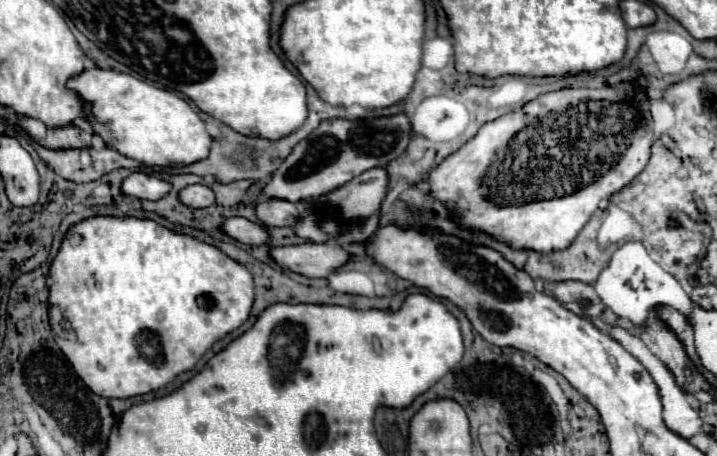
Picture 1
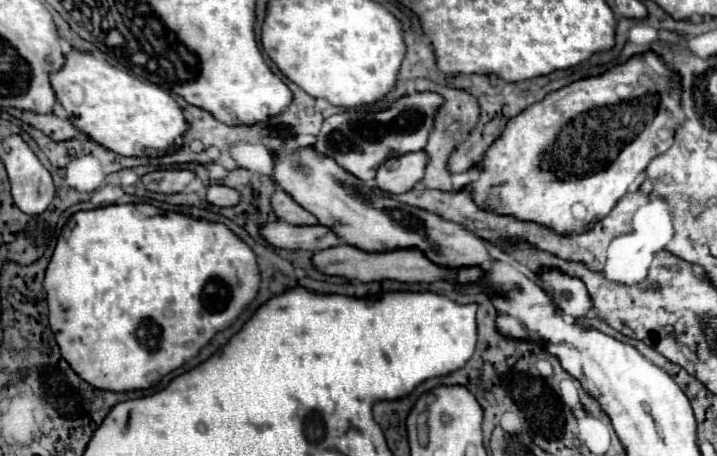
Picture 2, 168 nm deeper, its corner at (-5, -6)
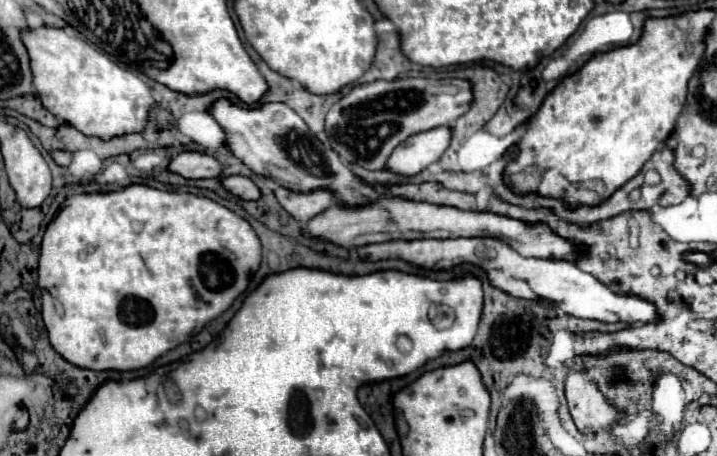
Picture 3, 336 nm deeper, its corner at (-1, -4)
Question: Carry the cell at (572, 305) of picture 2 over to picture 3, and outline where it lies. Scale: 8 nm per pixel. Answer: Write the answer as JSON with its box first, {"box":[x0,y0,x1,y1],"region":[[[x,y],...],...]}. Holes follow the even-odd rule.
{"box":[359,239,661,323],"region":[[[415,239],[415,243],[375,243],[359,247],[363,259],[405,259],[425,269],[451,269],[459,263],[473,263],[487,269],[491,285],[513,297],[535,299],[543,305],[559,307],[563,313],[581,319],[597,319],[605,323],[657,323],[661,319],[657,307],[633,293],[615,293],[593,275],[581,271],[573,263],[555,263],[551,259],[523,257],[499,239]]]}

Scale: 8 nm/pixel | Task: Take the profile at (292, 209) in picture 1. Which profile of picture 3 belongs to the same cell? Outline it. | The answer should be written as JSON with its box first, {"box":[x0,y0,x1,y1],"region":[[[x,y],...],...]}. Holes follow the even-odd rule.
{"box":[275,187,337,223],"region":[[[279,187],[275,191],[279,203],[301,223],[307,223],[315,215],[323,213],[325,209],[333,207],[337,203],[337,197],[331,189],[315,189],[309,193],[295,193],[291,189]]]}

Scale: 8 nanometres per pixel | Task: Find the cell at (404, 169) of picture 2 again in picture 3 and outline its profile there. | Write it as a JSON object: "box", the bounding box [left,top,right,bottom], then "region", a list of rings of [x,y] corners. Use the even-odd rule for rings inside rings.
{"box":[387,125,453,177],"region":[[[447,125],[421,131],[403,141],[387,159],[387,169],[411,177],[437,161],[451,143],[453,129]]]}

